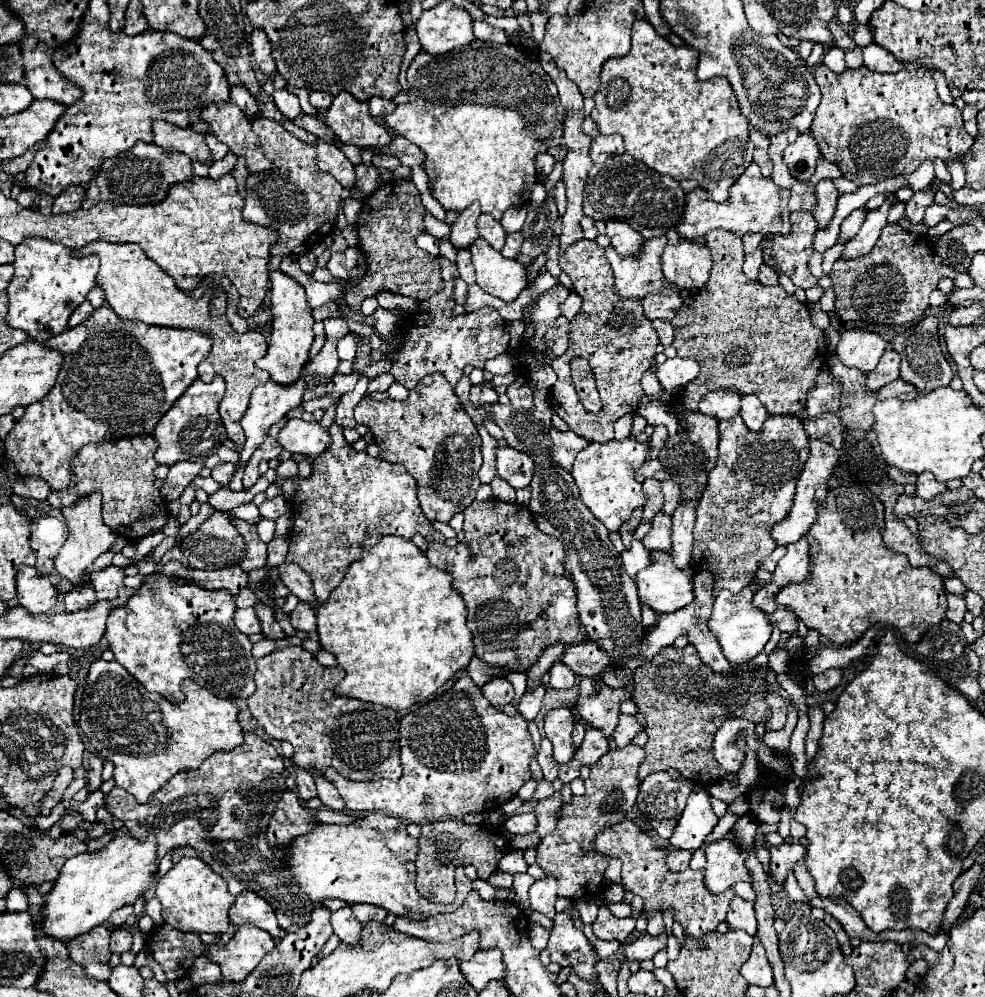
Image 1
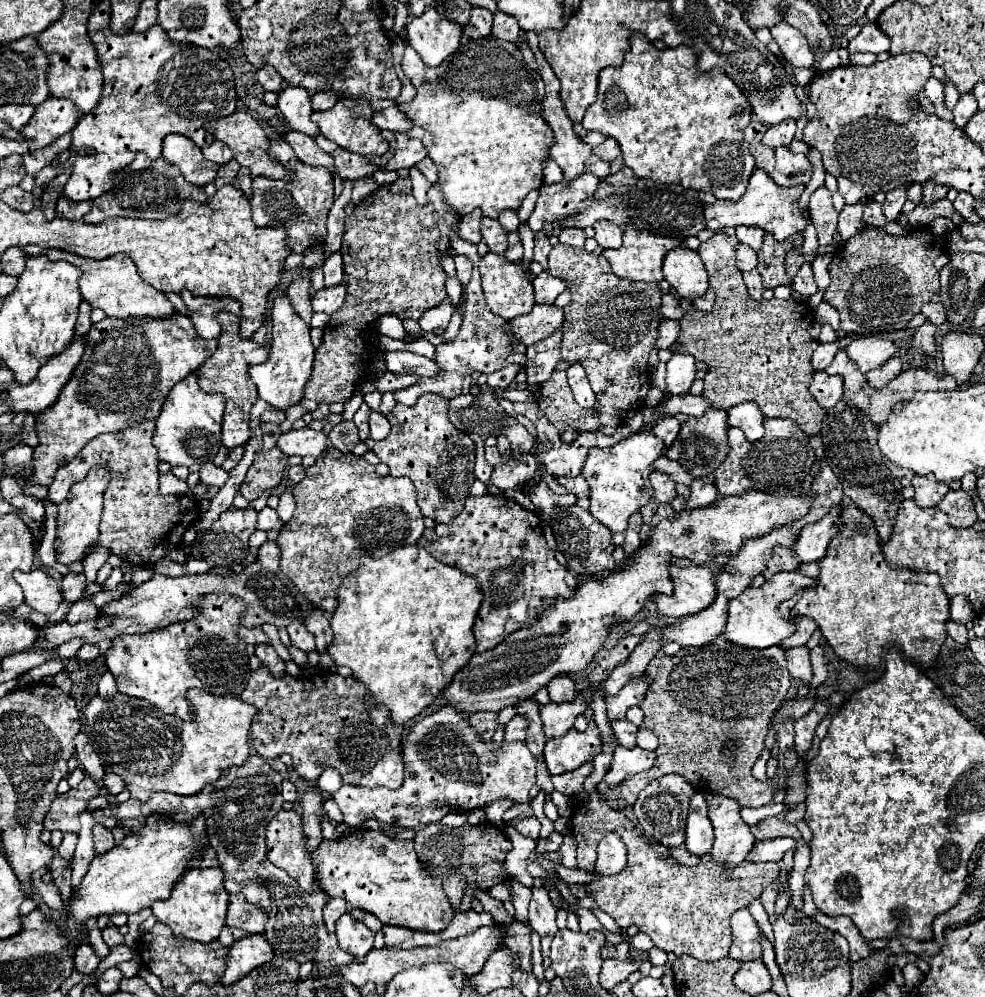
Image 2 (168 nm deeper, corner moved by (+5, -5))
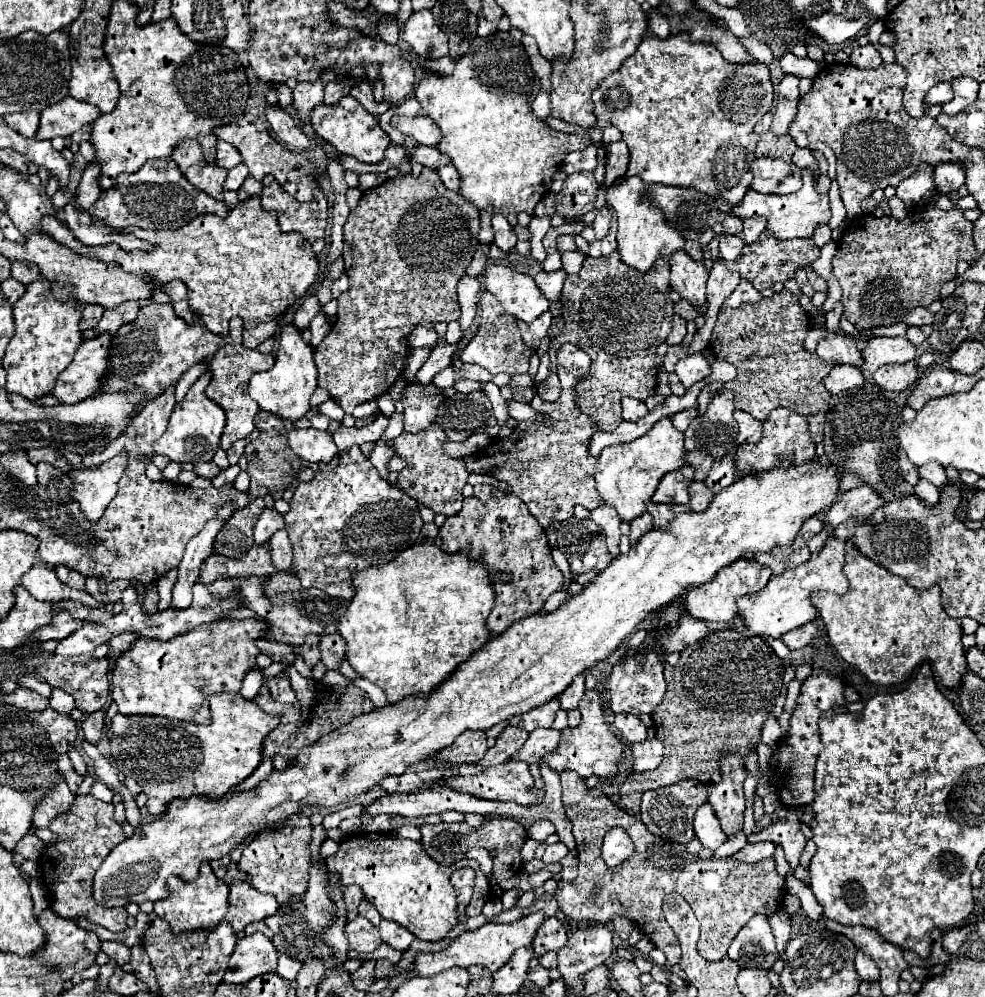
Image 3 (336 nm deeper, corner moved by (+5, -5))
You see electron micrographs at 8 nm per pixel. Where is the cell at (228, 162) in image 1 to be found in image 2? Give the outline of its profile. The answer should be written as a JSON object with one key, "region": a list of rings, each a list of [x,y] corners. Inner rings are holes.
{"region":[[[231,159],[231,161],[225,163],[225,165],[221,165],[221,167],[219,167],[219,173],[217,173],[217,179],[213,181],[215,187],[219,189],[219,187],[223,187],[223,185],[229,185],[229,183],[237,177],[239,167],[241,167],[241,165],[239,165],[235,159]]]}

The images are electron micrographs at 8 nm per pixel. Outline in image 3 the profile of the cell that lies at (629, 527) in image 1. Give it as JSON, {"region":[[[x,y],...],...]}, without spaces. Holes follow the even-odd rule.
{"region":[[[645,511],[643,515],[639,515],[637,519],[633,519],[631,521],[631,533],[629,533],[629,543],[631,543],[631,547],[639,541],[639,537],[643,535],[643,533],[647,533],[647,531],[651,531],[653,529],[653,519],[651,519],[651,515]]]}

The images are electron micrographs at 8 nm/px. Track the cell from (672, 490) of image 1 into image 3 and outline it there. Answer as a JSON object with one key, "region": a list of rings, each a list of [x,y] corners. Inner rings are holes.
{"region":[[[691,481],[689,483],[689,503],[687,505],[689,505],[691,511],[707,509],[711,499],[713,499],[713,495],[711,495],[709,489],[705,489],[703,483],[699,483],[699,481]]]}

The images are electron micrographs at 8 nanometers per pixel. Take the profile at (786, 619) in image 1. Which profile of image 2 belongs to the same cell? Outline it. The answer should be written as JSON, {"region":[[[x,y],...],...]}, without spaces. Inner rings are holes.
{"region":[[[795,617],[795,625],[797,625],[795,633],[784,639],[781,644],[784,649],[805,645],[809,641],[809,637],[813,635],[813,631],[817,629],[817,623],[809,617]]]}

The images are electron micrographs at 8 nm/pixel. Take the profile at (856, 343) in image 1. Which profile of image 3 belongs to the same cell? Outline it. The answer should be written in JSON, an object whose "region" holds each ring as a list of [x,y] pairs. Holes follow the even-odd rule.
{"region":[[[873,337],[861,351],[865,359],[865,369],[873,373],[885,363],[907,363],[917,355],[917,347],[907,341],[907,337]]]}

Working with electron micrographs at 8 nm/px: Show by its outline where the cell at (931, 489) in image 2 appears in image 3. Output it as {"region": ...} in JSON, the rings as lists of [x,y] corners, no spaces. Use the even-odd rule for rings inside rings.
{"region":[[[931,461],[931,463],[923,465],[923,467],[919,467],[919,477],[921,477],[921,479],[931,481],[931,483],[933,483],[939,491],[947,485],[947,475],[945,475],[945,469],[943,469],[939,463],[935,463],[935,461]]]}

